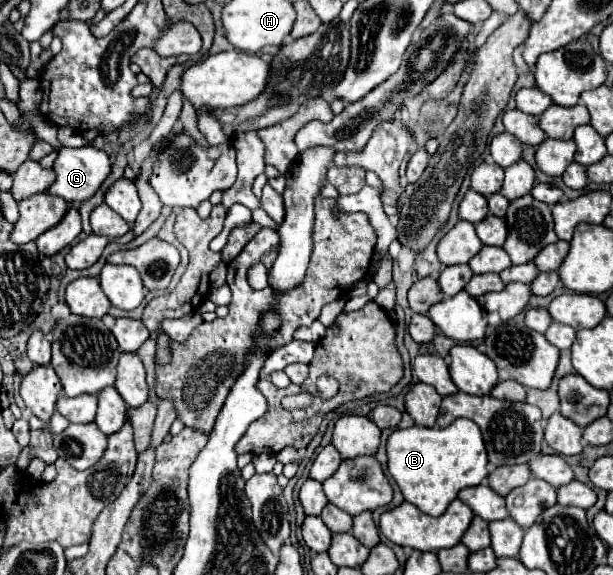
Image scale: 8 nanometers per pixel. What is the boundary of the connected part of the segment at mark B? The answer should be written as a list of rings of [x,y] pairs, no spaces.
[[[458,419],[446,429],[420,425],[410,429],[396,429],[388,437],[386,451],[388,471],[398,483],[404,499],[434,517],[446,511],[460,489],[480,485],[488,475],[488,457],[482,433],[474,421],[466,419]]]

